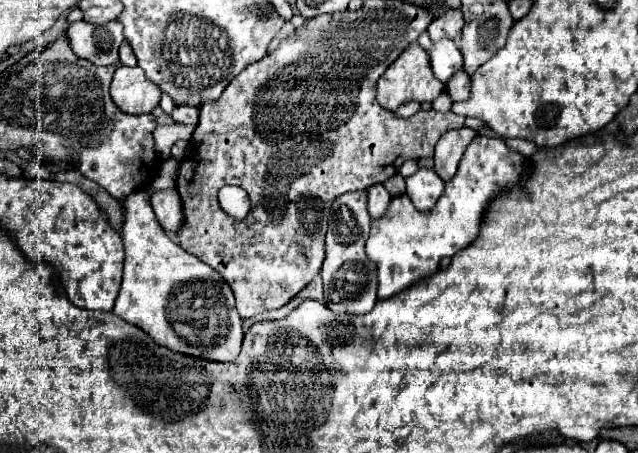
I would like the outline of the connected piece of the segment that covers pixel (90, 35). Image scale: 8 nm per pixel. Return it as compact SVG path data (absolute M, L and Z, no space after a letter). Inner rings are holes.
M85 20L67 28L73 52L97 66L119 66L119 46L123 42L123 26L115 20L103 26Z

